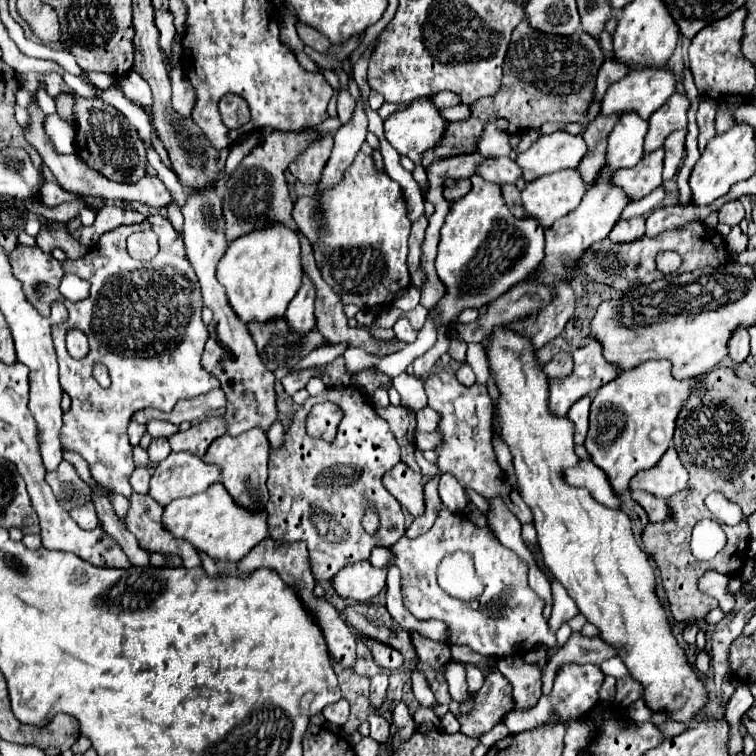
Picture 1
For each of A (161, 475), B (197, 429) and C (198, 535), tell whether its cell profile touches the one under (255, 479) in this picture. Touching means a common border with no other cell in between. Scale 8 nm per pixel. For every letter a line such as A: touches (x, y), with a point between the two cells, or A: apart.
A: touches (214, 465)
B: touches (212, 442)
C: touches (236, 502)

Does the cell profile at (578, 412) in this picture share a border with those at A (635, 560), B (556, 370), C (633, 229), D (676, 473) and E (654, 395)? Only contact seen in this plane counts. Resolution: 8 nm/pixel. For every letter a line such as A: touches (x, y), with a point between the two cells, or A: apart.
A: touches (572, 429)
B: apart
C: apart
D: apart
E: touches (588, 420)

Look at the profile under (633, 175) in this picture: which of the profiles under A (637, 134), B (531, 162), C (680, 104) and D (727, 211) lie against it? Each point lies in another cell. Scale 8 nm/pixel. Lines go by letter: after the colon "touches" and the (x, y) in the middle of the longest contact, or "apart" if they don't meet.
A: touches (629, 167)
B: apart
C: touches (653, 151)
D: apart

